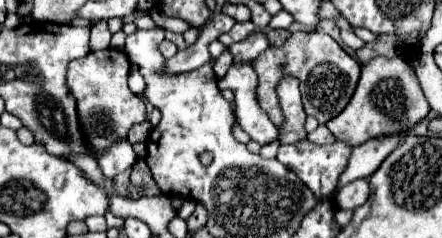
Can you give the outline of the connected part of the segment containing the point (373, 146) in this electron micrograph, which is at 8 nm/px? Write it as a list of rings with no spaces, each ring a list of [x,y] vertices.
[[[378,138],[378,140],[356,146],[356,150],[352,150],[348,166],[346,166],[344,174],[340,176],[340,182],[338,182],[336,190],[332,192],[332,196],[348,182],[368,178],[370,174],[374,174],[378,170],[378,166],[388,158],[388,154],[398,146],[398,142],[400,142],[400,138]]]

